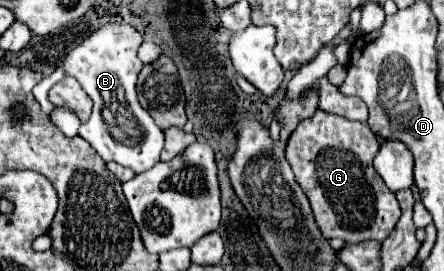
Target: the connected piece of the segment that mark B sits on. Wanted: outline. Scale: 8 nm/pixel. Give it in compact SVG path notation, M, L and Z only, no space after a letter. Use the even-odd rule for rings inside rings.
M103 25L81 45L77 45L63 59L63 63L33 89L41 109L51 113L53 103L47 97L49 89L65 75L73 75L81 83L83 91L93 99L91 119L81 125L79 135L89 141L89 145L103 157L103 161L115 161L133 169L135 173L143 173L159 163L163 149L163 131L155 125L149 113L145 113L137 99L137 75L143 67L143 63L137 59L137 49L141 43L143 37L131 25Z

